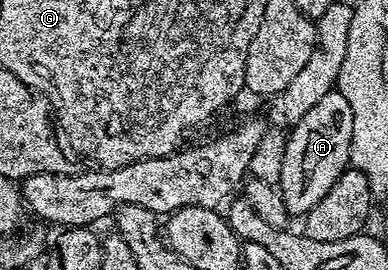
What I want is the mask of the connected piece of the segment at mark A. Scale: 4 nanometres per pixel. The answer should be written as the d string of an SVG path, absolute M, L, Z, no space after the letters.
M339 88L332 89L291 127L286 144L286 157L282 160L279 188L286 200L289 215L303 216L334 188L344 171L349 169L354 136L354 112Z

